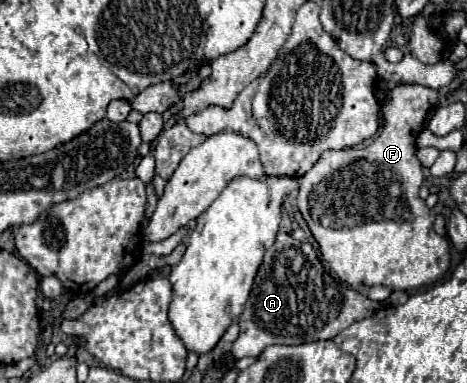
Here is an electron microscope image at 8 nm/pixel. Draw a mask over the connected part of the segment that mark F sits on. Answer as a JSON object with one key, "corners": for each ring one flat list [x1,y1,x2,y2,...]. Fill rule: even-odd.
{"corners":[[400,83,388,91,382,103,384,125,380,135,366,147,350,147,340,151,324,151,316,165,298,177,298,209,308,223,322,259,350,287,384,285,390,289,418,289,436,283,450,267,448,239,434,231,434,215,420,199,418,191,424,181,422,163,416,157,416,137,426,125,426,117,438,105,438,91,424,85]]}

